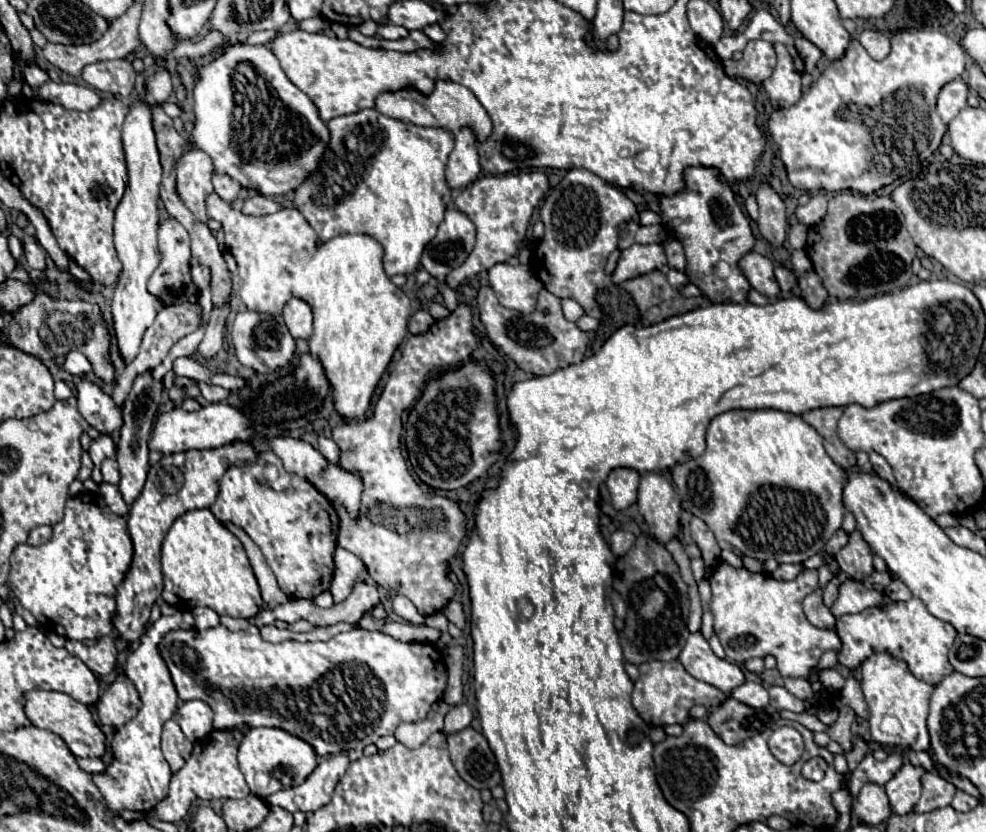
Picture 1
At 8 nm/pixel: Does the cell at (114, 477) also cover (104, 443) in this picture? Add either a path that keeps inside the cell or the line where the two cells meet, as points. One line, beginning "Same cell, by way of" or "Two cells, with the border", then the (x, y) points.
Two cells, with the border (103, 481), (101, 465), (103, 465), (104, 460), (114, 458)

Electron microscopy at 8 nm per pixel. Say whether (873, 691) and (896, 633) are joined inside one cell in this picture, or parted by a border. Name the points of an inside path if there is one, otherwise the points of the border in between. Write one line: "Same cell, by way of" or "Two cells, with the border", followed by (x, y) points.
Two cells, with the border (860, 666), (868, 656), (872, 655), (872, 652), (885, 649), (886, 652), (900, 655), (916, 678), (932, 683), (935, 687)

